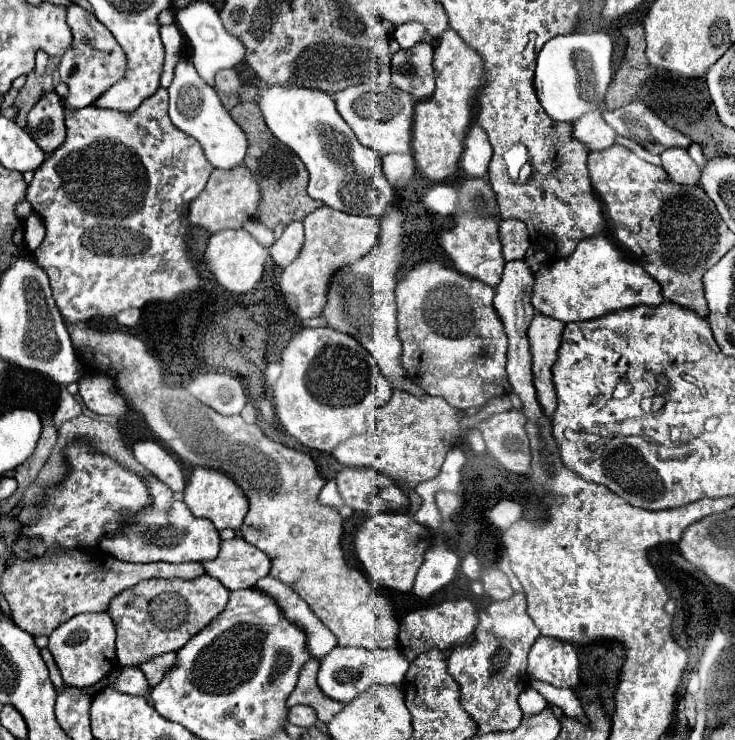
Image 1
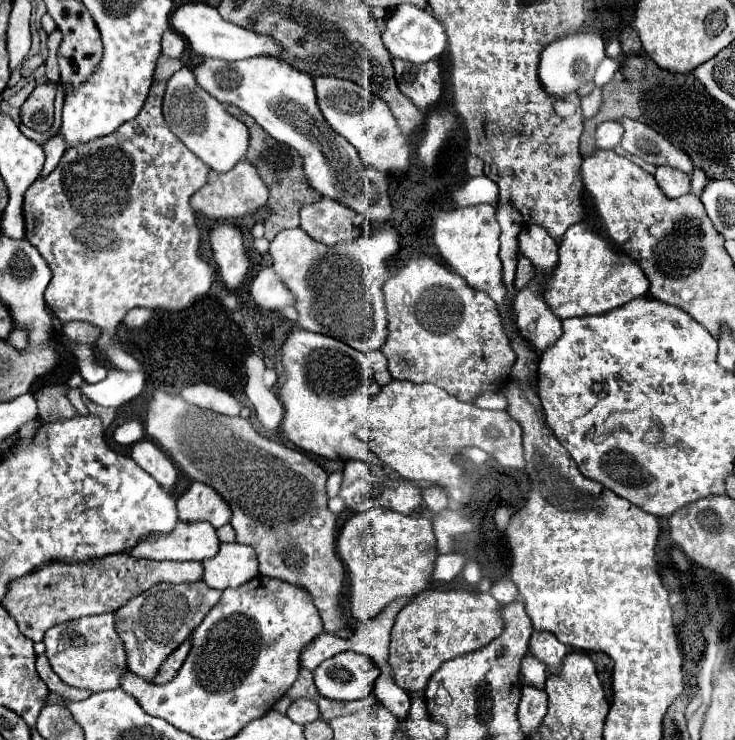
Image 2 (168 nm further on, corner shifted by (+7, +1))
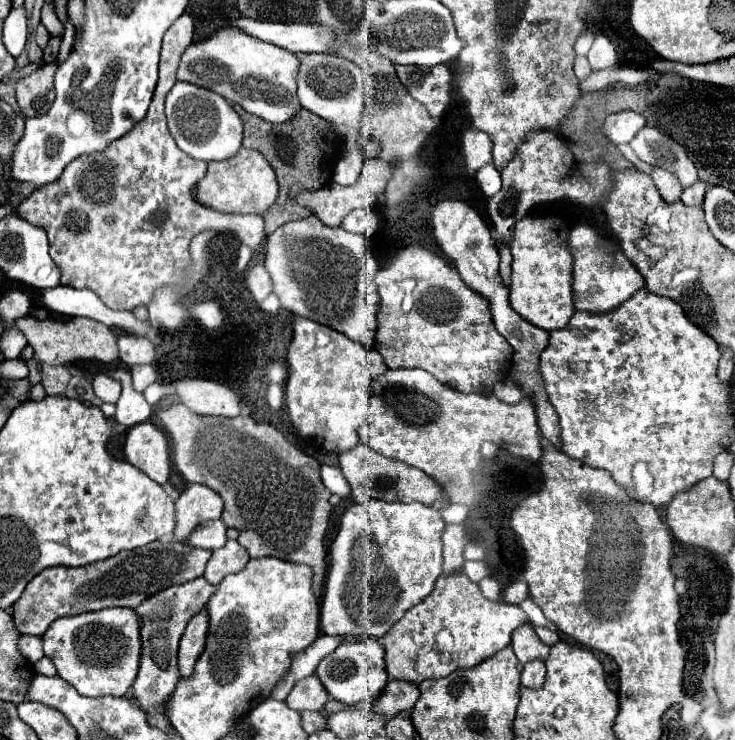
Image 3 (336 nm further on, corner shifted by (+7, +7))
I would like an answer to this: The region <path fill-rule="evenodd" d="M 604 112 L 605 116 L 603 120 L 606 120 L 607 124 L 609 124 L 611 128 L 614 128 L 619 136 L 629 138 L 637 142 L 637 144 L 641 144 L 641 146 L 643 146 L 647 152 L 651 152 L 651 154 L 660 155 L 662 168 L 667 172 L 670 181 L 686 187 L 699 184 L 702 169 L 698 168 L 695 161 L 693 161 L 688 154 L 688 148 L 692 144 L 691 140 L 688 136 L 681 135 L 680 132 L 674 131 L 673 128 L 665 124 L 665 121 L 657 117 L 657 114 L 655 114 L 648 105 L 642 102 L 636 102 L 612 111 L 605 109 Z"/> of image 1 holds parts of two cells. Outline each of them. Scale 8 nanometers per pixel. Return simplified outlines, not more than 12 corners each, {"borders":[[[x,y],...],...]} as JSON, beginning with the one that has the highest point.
{"borders":[[[636,102],[603,120],[651,154],[688,151],[691,140]],[[684,149],[660,154],[670,181],[698,185],[702,169]]]}

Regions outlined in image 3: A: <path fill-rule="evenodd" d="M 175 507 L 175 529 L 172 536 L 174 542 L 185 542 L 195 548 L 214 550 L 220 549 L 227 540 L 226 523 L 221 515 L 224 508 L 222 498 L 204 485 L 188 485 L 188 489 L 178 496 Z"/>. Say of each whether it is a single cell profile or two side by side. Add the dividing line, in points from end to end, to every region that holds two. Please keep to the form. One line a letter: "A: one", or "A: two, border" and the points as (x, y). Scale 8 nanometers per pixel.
A: two, border (220, 518), (203, 521), (185, 541)

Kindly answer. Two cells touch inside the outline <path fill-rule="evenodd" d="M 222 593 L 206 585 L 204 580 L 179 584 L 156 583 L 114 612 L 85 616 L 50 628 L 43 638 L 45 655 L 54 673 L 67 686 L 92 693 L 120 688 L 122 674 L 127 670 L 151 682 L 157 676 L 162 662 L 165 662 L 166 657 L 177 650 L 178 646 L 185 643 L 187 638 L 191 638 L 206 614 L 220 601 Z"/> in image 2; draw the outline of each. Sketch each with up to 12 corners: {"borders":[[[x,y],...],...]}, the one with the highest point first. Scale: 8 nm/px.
{"borders":[[[156,583],[113,612],[127,670],[151,682],[220,601]],[[113,612],[59,623],[43,643],[67,686],[120,688]]]}

